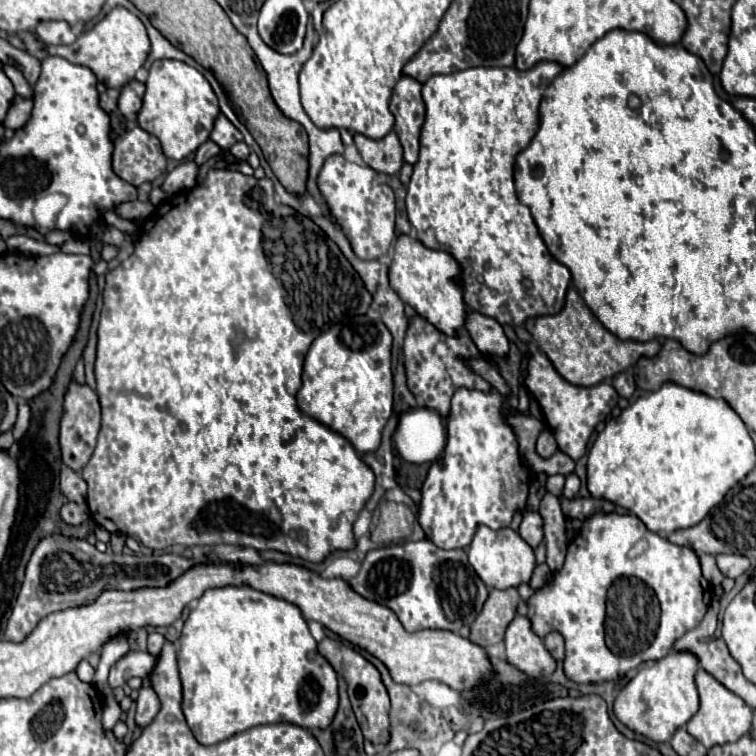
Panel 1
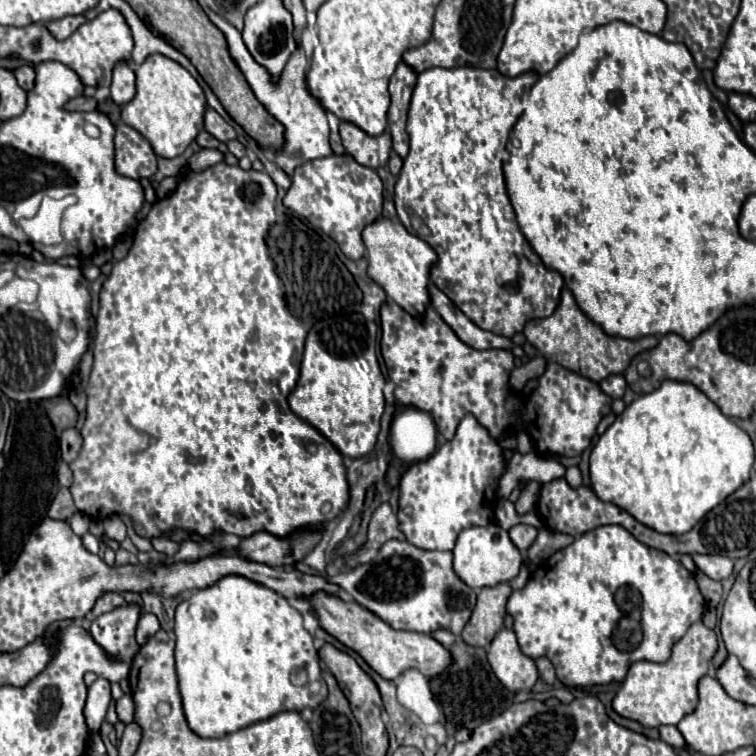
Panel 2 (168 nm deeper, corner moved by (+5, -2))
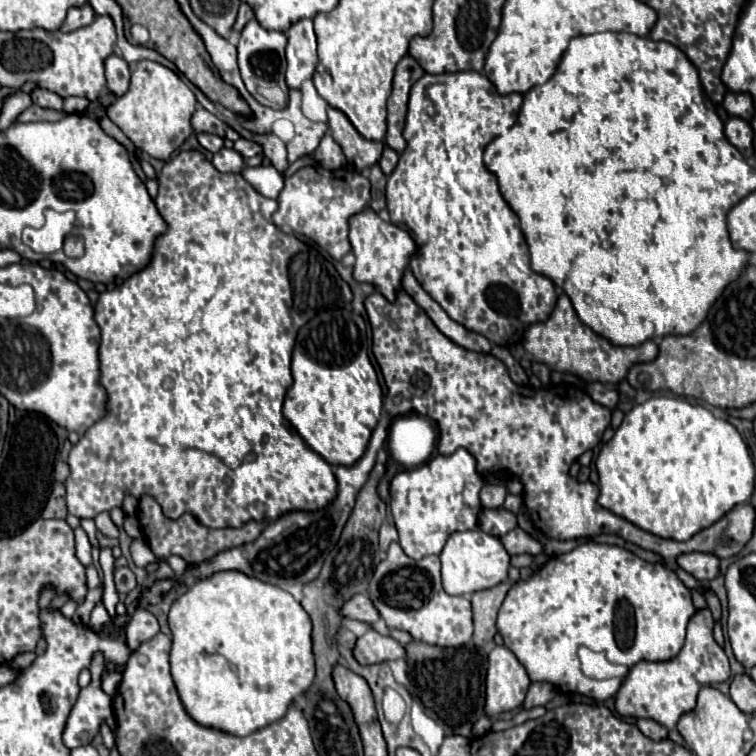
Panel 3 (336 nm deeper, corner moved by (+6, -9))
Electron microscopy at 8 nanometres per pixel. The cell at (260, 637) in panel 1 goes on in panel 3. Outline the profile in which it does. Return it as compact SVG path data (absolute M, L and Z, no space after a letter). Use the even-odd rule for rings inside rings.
M216 571L190 585L170 607L172 629L170 665L176 689L188 715L230 735L250 735L286 713L294 697L314 681L314 655L310 651L310 617L292 593L248 577L242 571Z

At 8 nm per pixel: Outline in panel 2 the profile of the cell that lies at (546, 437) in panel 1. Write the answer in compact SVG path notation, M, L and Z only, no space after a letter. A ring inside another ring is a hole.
M529 480L529 482L525 484L525 488L521 490L519 500L515 502L515 510L517 510L519 514L527 514L527 512L531 512L531 510L535 508L537 498L539 498L539 490L541 490L541 484L535 482L535 480Z

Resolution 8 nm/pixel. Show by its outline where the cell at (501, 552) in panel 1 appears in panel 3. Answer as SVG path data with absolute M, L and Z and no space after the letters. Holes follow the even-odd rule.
M472 529L472 531L456 531L448 537L440 553L440 563L444 591L450 595L470 595L474 591L490 589L506 581L510 569L510 555L506 553L498 537L488 535L480 529Z

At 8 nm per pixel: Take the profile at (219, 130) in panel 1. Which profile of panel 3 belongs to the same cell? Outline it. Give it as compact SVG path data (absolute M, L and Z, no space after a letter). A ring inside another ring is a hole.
M198 107L192 115L192 129L196 133L214 133L214 135L220 135L224 137L224 131L226 131L226 125L224 121L220 121L216 115L208 113L204 107Z

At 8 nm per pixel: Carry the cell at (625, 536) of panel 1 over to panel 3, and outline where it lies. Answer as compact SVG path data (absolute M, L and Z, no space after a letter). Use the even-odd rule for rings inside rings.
M586 543L570 553L562 553L552 557L542 569L538 569L530 579L516 581L508 591L500 611L498 611L498 633L504 639L504 647L508 647L516 659L526 669L530 681L546 681L552 683L562 693L580 693L592 697L596 701L606 701L614 697L622 679L588 679L580 671L578 661L578 647L584 645L588 649L604 652L609 661L624 663L628 667L636 665L638 661L668 661L678 655L684 643L686 625L690 615L694 615L696 607L692 605L690 589L676 577L674 571L666 569L660 563L648 563L634 555L628 549L616 545L600 545L600 543ZM621 599L626 599L635 613L635 639L632 647L627 650L620 649L614 638L615 607Z

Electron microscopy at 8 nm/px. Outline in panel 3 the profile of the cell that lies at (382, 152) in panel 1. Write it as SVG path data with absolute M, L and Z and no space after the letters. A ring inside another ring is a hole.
M328 107L328 127L330 127L330 133L332 133L334 141L342 147L342 151L346 153L348 163L354 169L362 171L362 169L372 167L372 165L378 163L384 145L380 141L364 139L354 129L350 119L342 111L338 111L334 107Z

